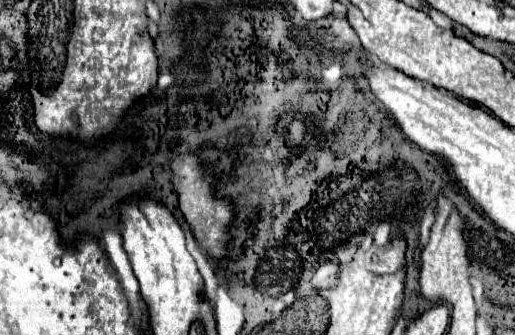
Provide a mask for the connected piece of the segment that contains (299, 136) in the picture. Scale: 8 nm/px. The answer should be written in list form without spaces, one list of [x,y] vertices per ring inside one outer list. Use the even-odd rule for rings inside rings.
[[[291,121],[289,127],[287,127],[287,139],[291,145],[295,147],[303,147],[303,141],[305,141],[305,123],[303,121]]]

